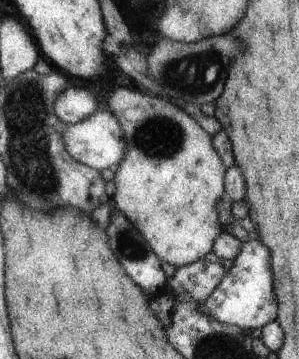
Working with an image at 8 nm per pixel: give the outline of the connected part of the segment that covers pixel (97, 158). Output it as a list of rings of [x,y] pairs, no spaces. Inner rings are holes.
[[[97,110],[83,121],[73,125],[67,124],[63,141],[65,149],[70,153],[70,156],[73,156],[74,160],[99,171],[104,168],[116,170],[117,164],[124,158],[127,151],[123,126],[109,110]]]

